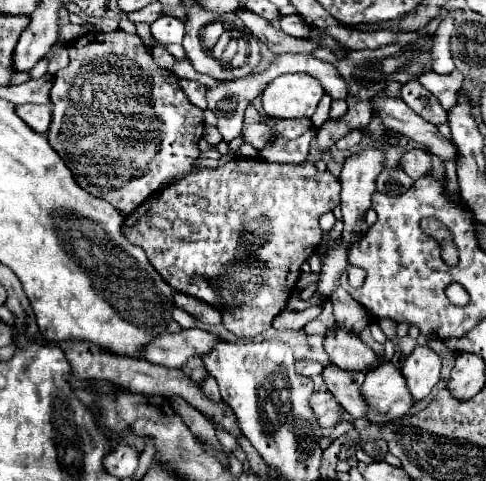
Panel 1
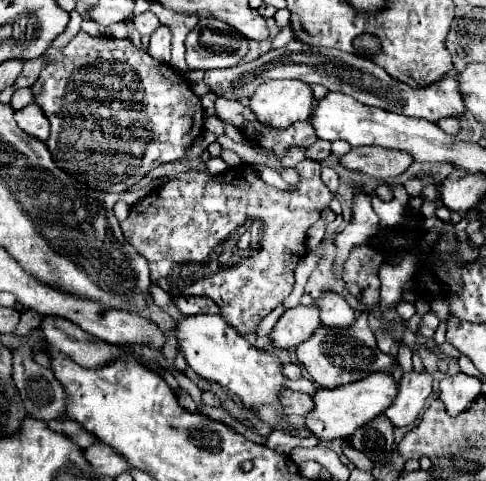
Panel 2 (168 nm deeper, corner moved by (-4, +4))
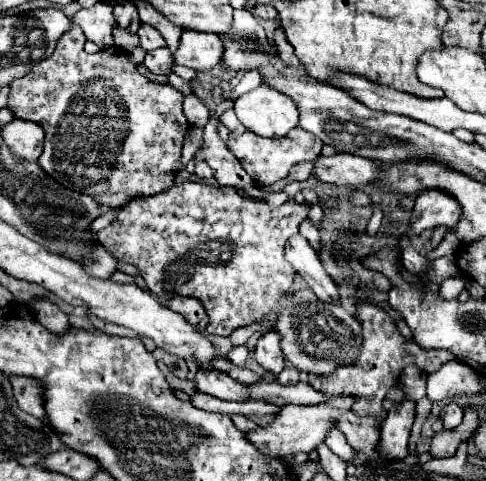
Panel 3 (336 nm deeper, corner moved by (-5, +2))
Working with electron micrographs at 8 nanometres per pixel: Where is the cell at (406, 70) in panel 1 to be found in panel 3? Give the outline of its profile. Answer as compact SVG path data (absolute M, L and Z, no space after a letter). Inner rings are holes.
M306 161L306 163L298 163L296 167L292 167L288 179L290 181L306 181L312 175L312 167L316 161Z

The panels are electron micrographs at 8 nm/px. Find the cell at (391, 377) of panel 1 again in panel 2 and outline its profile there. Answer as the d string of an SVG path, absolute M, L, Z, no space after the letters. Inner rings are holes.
M371 373L369 377L353 381L351 385L341 385L335 389L317 389L311 397L315 401L315 409L305 417L305 427L319 441L331 441L339 437L349 437L355 429L363 427L379 413L385 413L385 409L397 397L397 383L387 373Z

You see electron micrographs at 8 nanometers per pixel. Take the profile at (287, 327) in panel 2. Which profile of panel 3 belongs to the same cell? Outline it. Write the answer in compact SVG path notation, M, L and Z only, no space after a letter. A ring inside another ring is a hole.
M268 331L256 343L256 361L272 373L280 373L284 369L284 353L280 349L280 333Z

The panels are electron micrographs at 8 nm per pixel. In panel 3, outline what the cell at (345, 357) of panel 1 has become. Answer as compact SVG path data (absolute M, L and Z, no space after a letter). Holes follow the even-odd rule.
M298 233L294 235L292 247L286 247L286 259L292 263L294 271L308 283L308 287L316 293L322 303L340 305L340 295L336 283L324 271L318 253L310 247L310 243Z

